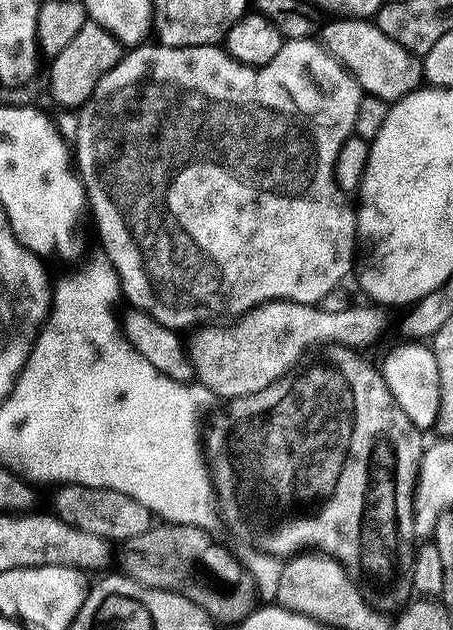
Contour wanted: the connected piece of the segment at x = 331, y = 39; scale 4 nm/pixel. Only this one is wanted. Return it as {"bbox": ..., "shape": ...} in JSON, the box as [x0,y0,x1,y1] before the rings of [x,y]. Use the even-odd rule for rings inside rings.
{"bbox":[320,18,423,102],"shape":[[[341,18],[320,28],[321,43],[343,66],[354,75],[363,93],[391,102],[403,100],[408,93],[423,83],[422,60],[415,53],[404,50],[400,42],[394,42],[378,28],[377,23],[366,18]]]}

